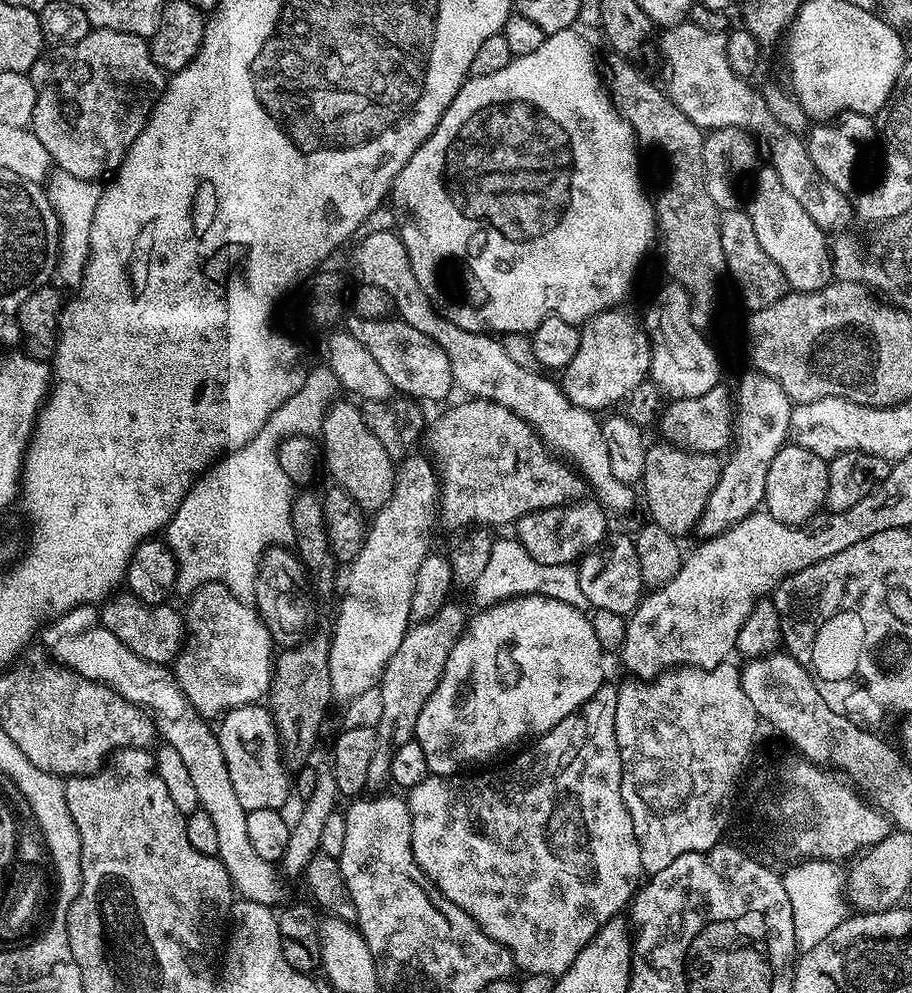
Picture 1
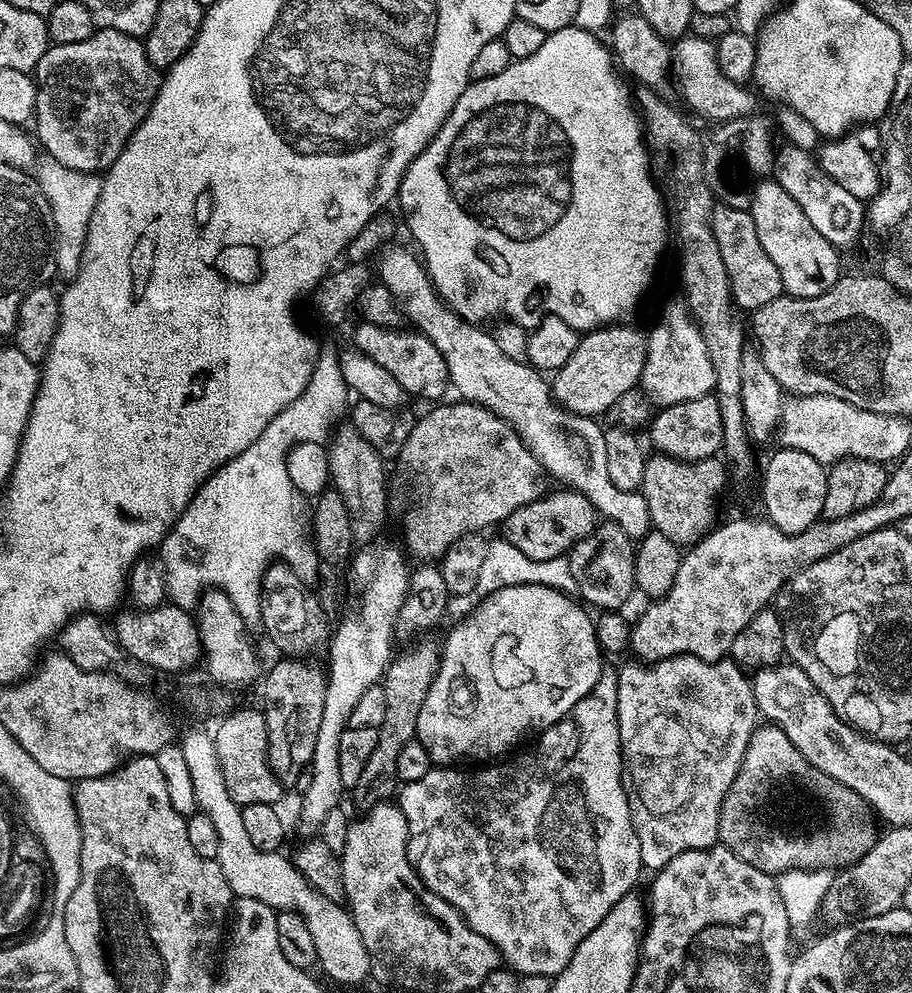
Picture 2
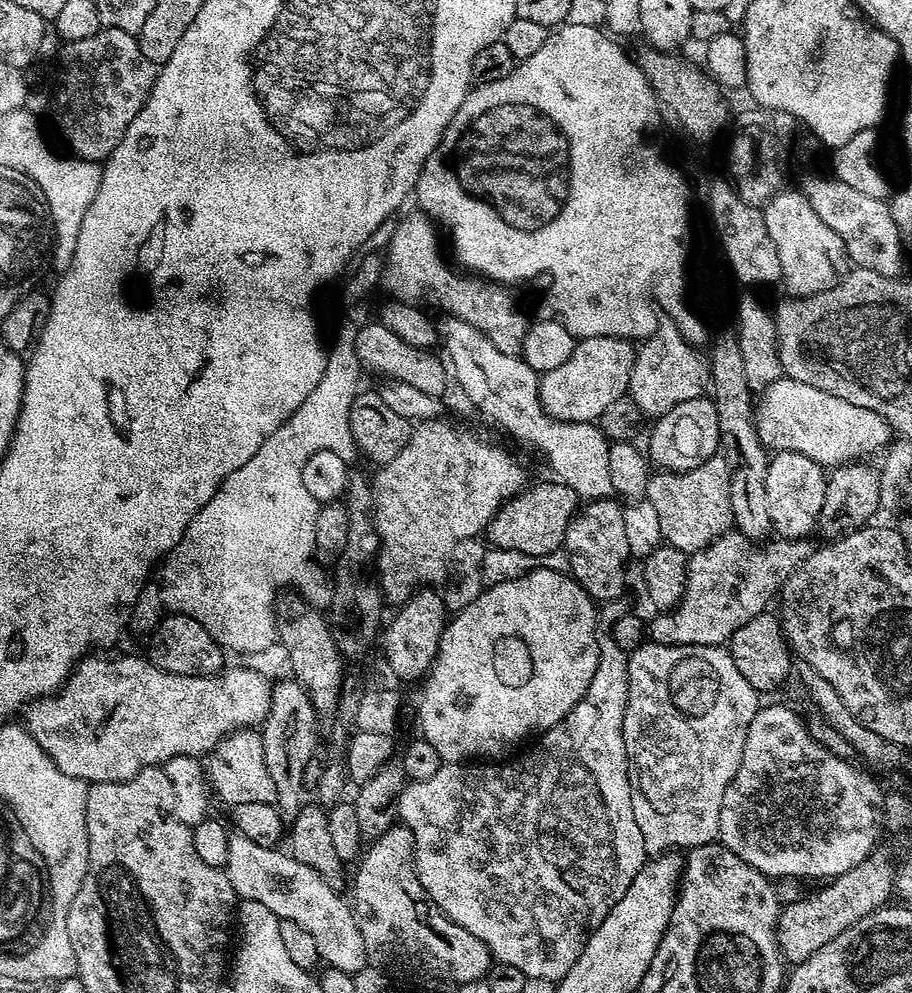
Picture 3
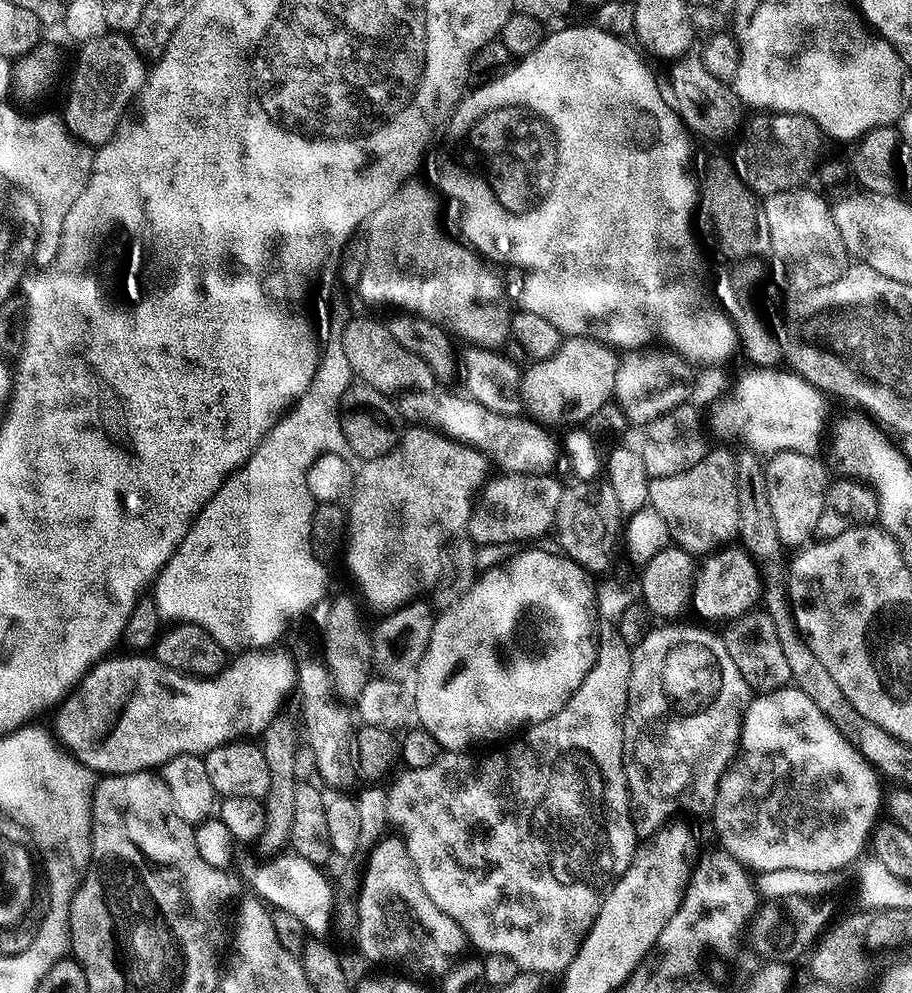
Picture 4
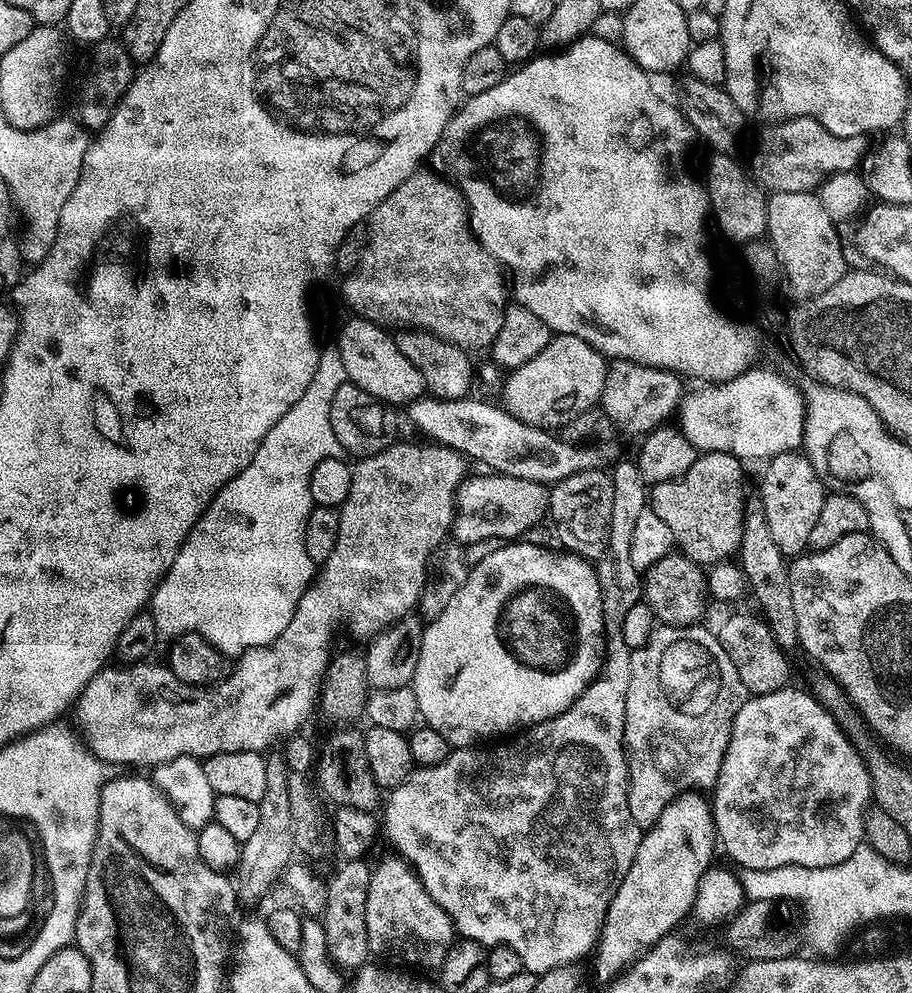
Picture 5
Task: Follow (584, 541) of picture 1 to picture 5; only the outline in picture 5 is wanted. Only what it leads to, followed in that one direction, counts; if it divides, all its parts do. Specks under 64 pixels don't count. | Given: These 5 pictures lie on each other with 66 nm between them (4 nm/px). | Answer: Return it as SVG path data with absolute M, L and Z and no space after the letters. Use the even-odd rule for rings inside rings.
M469 475L460 481L460 486L456 489L450 536L461 546L477 544L483 540L515 541L523 537L520 535L531 524L538 523L543 516L545 519L548 512L549 489L545 485L518 477L486 475L488 476Z

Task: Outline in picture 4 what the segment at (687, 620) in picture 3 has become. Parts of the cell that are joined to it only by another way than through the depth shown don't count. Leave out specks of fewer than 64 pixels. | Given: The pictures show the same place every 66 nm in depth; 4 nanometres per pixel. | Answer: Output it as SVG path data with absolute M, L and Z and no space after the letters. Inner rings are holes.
M725 546L709 555L707 559L699 565L695 576L695 590L692 595L691 605L697 614L704 620L724 620L731 622L744 616L747 612L753 611L757 607L758 597L762 588L758 583L758 569L752 558L740 546Z

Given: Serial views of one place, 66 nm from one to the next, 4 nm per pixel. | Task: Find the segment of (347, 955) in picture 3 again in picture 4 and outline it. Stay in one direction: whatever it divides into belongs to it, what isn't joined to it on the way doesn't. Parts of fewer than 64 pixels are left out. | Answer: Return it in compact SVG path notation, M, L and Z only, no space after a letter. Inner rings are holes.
M281 854L264 863L254 876L255 895L273 909L281 908L286 914L294 914L302 922L307 933L324 938L334 924L334 884L323 876L317 865L306 862L306 858L295 854Z

